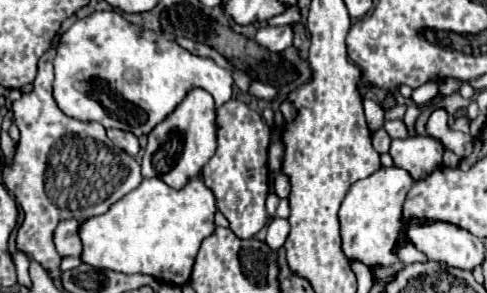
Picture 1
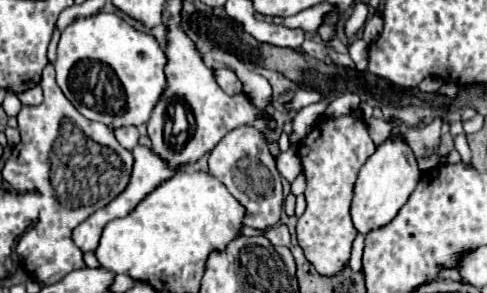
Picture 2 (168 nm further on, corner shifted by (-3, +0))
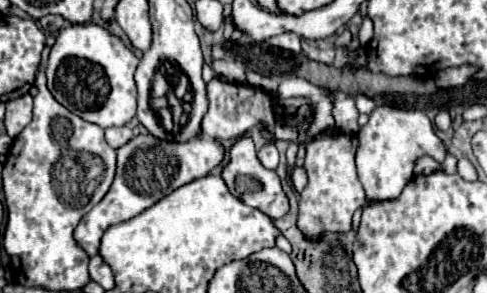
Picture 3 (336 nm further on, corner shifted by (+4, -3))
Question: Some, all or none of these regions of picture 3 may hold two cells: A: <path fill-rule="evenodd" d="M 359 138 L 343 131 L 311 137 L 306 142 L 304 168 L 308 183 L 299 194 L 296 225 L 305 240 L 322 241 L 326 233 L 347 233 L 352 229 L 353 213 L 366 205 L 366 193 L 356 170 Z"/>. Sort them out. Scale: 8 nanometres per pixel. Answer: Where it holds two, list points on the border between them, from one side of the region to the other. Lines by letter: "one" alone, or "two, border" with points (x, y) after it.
A: one

